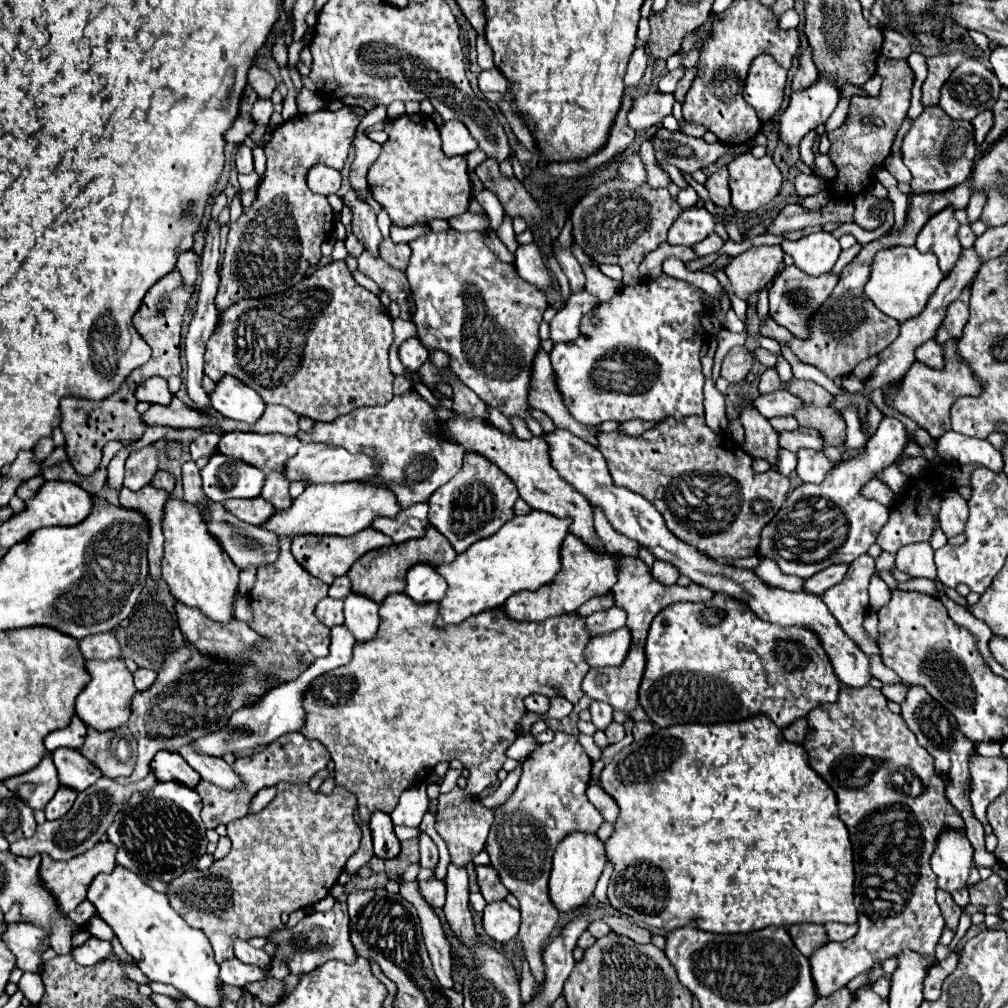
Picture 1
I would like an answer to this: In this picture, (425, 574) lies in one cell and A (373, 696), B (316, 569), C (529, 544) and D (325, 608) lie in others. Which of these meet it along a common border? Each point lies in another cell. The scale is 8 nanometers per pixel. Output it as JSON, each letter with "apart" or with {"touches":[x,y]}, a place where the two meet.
{"A":{"touches":[417,601]},"B":"apart","C":{"touches":[445,580]},"D":"apart"}

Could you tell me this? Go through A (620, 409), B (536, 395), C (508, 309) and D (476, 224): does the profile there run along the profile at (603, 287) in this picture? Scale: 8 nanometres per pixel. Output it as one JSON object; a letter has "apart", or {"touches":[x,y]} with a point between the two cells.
{"A":{"touches":[612,296]},"B":"apart","C":"apart","D":"apart"}

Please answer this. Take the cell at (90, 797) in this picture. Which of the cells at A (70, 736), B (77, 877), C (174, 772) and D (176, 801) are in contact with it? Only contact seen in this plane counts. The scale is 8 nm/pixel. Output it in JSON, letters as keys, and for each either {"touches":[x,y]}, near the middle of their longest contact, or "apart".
{"A":"apart","B":{"touches":[72,856]},"C":{"touches":[155,775]},"D":{"touches":[127,800]}}

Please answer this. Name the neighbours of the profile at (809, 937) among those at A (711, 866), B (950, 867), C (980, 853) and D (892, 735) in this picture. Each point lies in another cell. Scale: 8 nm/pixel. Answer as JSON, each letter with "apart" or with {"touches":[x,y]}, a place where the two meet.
{"A":{"touches":[805,922]},"B":"apart","C":"apart","D":{"touches":[819,948]}}

